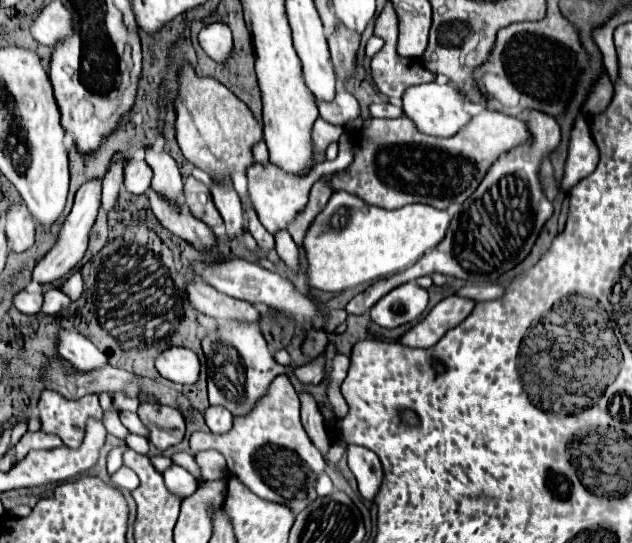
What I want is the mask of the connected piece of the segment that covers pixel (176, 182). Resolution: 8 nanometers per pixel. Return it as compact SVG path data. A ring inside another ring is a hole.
M152 146L144 148L146 162L154 170L152 178L152 190L158 192L164 200L170 200L170 204L178 206L178 196L182 192L182 176L178 172L176 160L168 152L156 152Z

